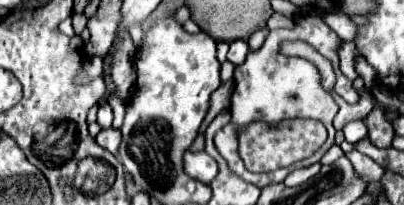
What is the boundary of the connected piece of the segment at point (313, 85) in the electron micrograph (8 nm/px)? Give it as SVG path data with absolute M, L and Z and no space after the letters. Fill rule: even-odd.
M304 16L300 22L296 22L294 30L270 30L264 46L260 50L248 52L246 62L236 66L234 72L234 92L232 92L232 100L230 100L230 114L232 120L226 128L222 128L216 136L214 136L214 144L218 148L218 152L224 156L224 160L228 162L228 166L232 168L232 172L236 172L240 178L244 178L246 182L256 184L258 188L264 188L266 184L272 182L282 182L292 170L296 168L306 168L310 164L320 162L320 158L326 154L326 150L334 144L334 126L332 126L332 118L338 112L338 104L332 96L332 92L324 90L322 86L322 78L318 68L308 62L306 58L298 58L298 56L286 56L280 54L280 42L284 40L302 40L308 42L310 46L314 46L324 58L328 58L332 62L332 68L336 72L336 84L334 84L334 92L346 100L348 104L354 104L358 100L358 92L352 88L352 82L340 72L338 68L338 54L336 54L336 46L340 44L340 38L324 24L322 18L310 18ZM294 118L322 118L322 124L328 128L328 140L322 144L322 148L306 158L300 160L288 168L280 168L274 172L264 172L264 174L256 174L244 168L240 156L238 156L238 140L236 140L236 132L238 128L250 124L252 120L268 120L268 123L278 124L278 120L287 120Z

